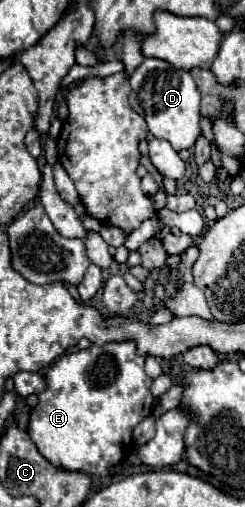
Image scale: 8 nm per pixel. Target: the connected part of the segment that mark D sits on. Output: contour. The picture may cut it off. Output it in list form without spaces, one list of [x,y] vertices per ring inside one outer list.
[[[145,58],[143,64],[131,74],[129,84],[131,84],[129,102],[133,110],[139,116],[143,116],[149,132],[155,138],[167,140],[177,152],[183,148],[195,146],[195,140],[201,134],[201,128],[199,128],[201,94],[187,70],[173,68],[169,62],[159,58]]]

